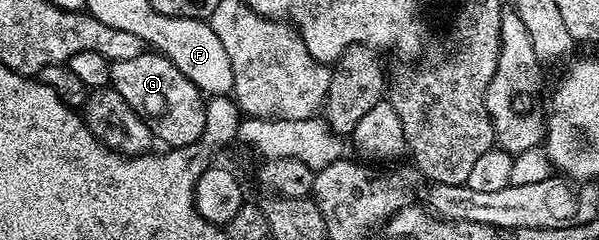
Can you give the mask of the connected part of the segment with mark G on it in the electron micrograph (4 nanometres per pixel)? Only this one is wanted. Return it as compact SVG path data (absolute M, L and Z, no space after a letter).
M144 51L124 61L112 61L110 88L116 89L121 99L133 107L136 115L146 121L152 134L164 141L164 146L195 145L206 130L209 109L203 106L204 94L160 53Z

